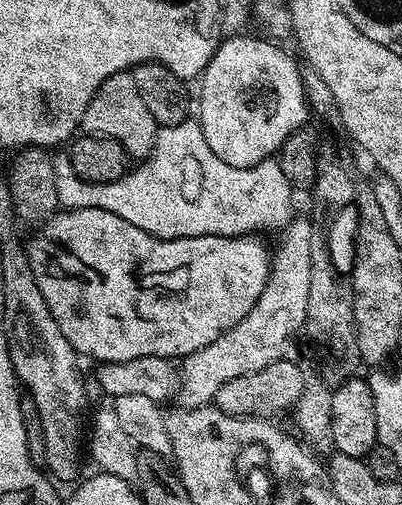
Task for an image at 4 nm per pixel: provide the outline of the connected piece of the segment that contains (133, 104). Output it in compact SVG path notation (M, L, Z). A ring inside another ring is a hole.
M130 71L112 75L104 79L104 83L100 83L96 95L92 95L92 101L82 113L80 126L83 134L118 140L134 159L149 157L159 128L160 126L152 119L152 111L148 111L144 98L140 96L136 79Z

